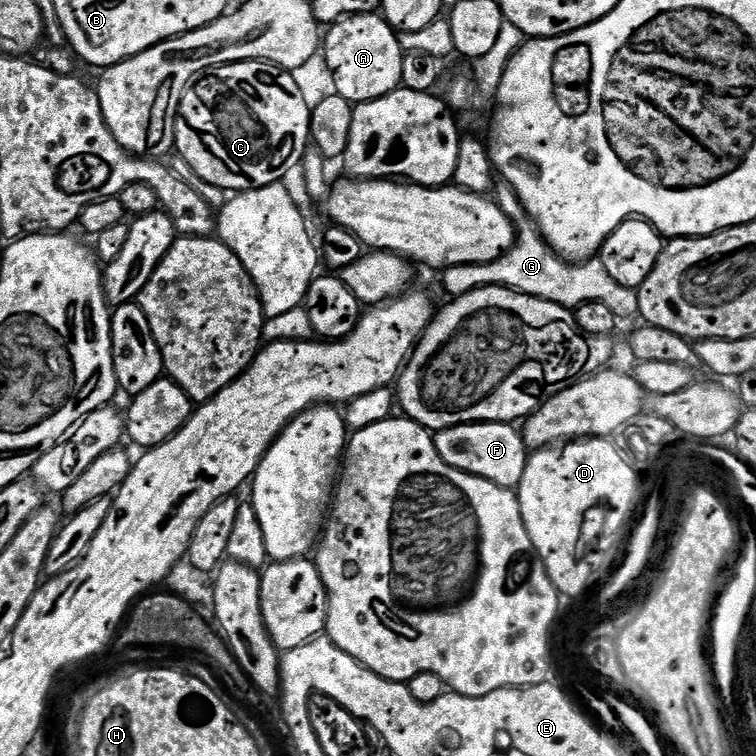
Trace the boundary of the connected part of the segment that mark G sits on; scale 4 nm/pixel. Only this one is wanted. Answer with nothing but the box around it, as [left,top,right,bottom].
[443,182,639,322]

